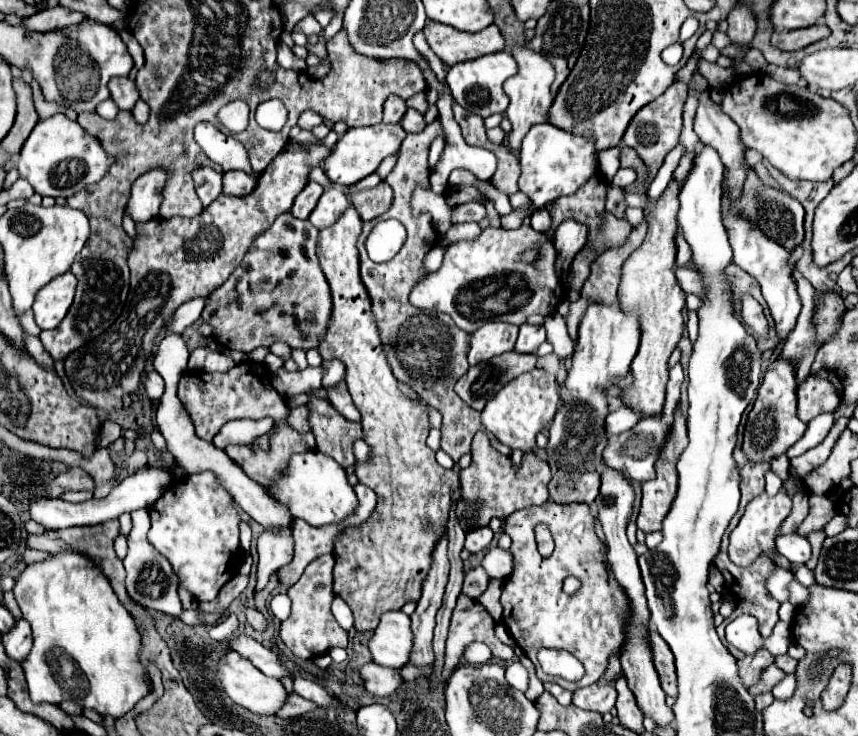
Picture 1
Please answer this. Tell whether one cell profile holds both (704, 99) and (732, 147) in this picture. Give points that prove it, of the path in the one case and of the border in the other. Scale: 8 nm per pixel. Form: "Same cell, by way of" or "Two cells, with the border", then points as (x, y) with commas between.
Same cell, by way of (726, 138)

